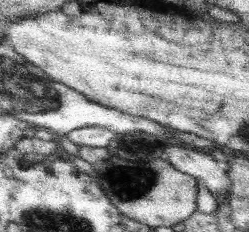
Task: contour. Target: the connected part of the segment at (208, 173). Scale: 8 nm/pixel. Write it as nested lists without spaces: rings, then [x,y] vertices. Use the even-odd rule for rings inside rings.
[[[166,142],[163,158],[180,172],[194,176],[204,186],[208,186],[216,196],[219,208],[226,210],[229,189],[232,188],[228,168],[203,150],[190,150],[190,148],[186,150],[186,148],[188,147],[174,146],[171,142]]]

